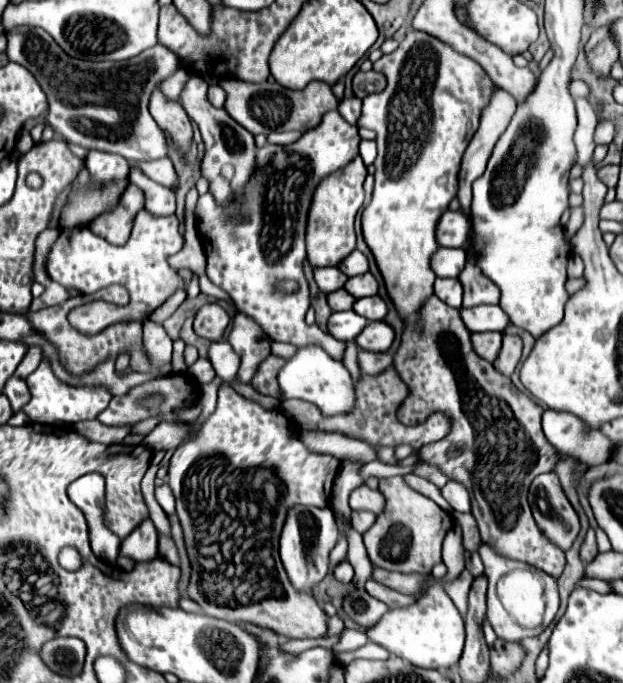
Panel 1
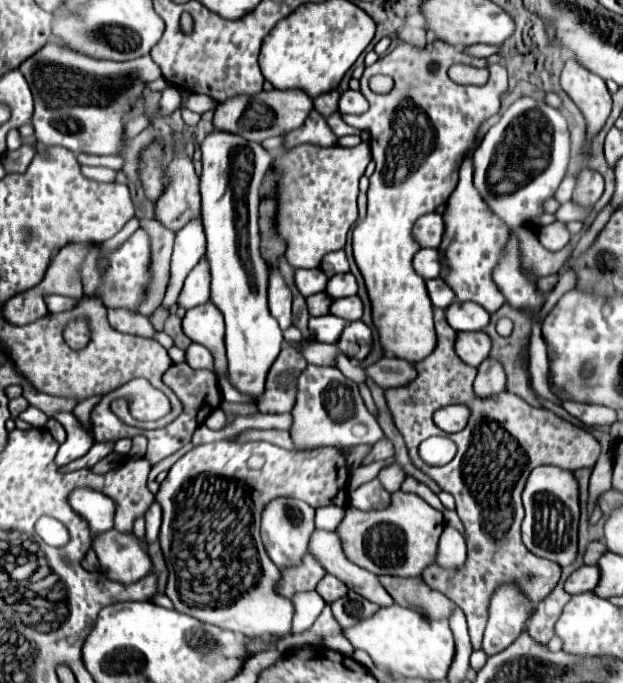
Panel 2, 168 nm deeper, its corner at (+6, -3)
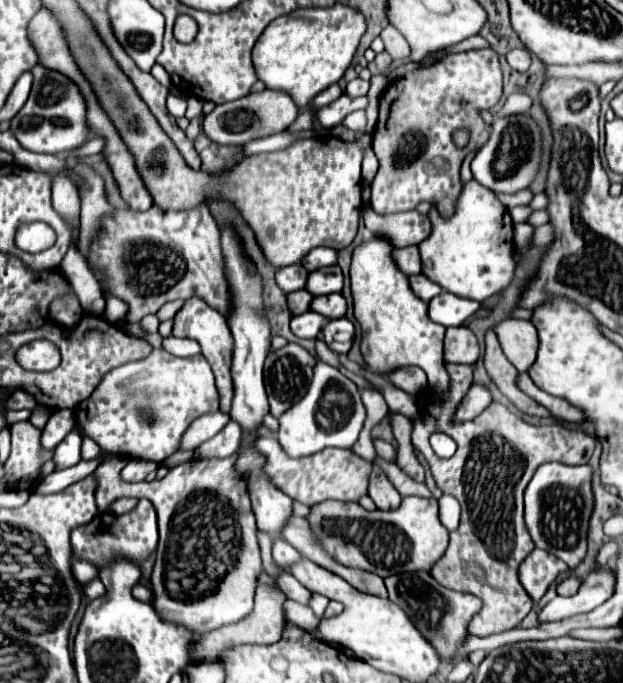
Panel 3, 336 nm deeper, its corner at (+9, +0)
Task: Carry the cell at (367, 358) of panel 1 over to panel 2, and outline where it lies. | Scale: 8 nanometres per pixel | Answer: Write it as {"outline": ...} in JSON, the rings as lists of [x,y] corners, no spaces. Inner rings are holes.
{"outline":[[[384,356],[376,364],[368,366],[366,374],[382,388],[404,386],[406,382],[410,382],[410,378],[414,378],[414,366],[410,366],[410,362],[406,360]]]}

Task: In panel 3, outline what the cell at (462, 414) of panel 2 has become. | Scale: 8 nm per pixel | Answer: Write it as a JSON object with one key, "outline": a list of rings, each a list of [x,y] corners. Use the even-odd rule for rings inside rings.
{"outline":[[[473,383],[469,387],[467,395],[461,399],[455,415],[459,421],[475,419],[475,415],[479,415],[489,403],[491,403],[491,391],[481,383]]]}

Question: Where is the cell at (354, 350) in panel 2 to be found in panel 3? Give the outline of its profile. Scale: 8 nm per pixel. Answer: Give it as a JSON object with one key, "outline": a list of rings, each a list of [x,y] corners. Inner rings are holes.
{"outline":[[[333,319],[327,323],[327,327],[321,331],[321,337],[325,339],[327,347],[333,349],[339,355],[347,355],[351,345],[353,345],[353,337],[355,337],[355,327],[349,319]]]}

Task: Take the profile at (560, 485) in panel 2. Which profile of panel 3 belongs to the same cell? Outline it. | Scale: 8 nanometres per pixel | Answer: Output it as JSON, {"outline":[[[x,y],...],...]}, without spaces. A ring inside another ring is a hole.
{"outline":[[[543,463],[525,489],[525,525],[537,549],[545,549],[575,569],[587,553],[587,523],[593,509],[591,467]]]}

